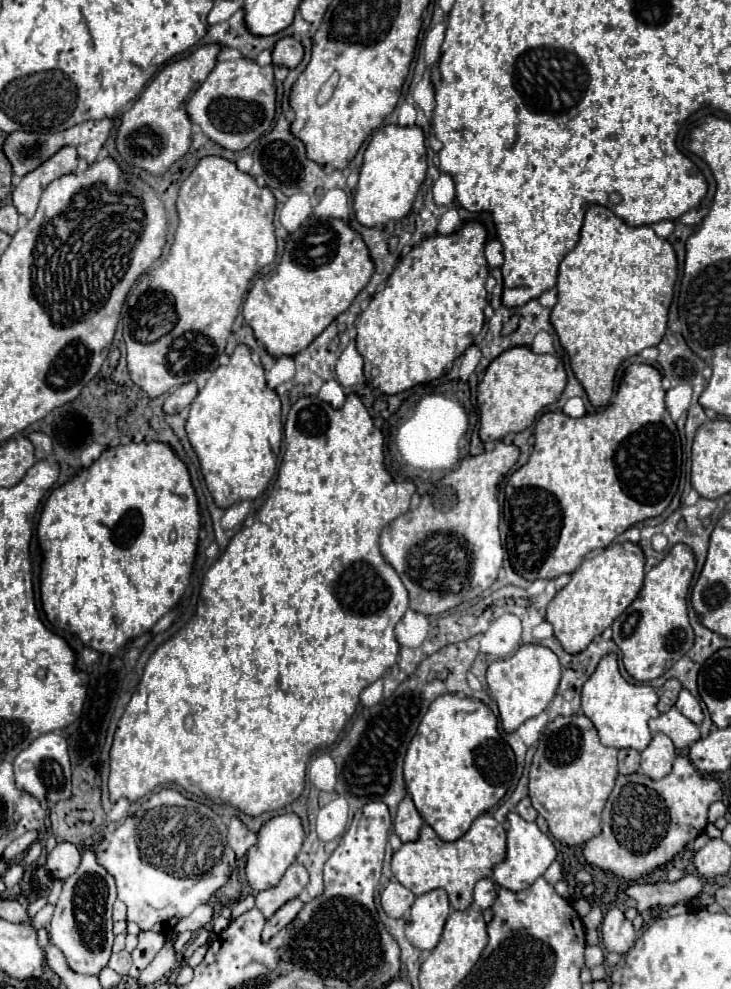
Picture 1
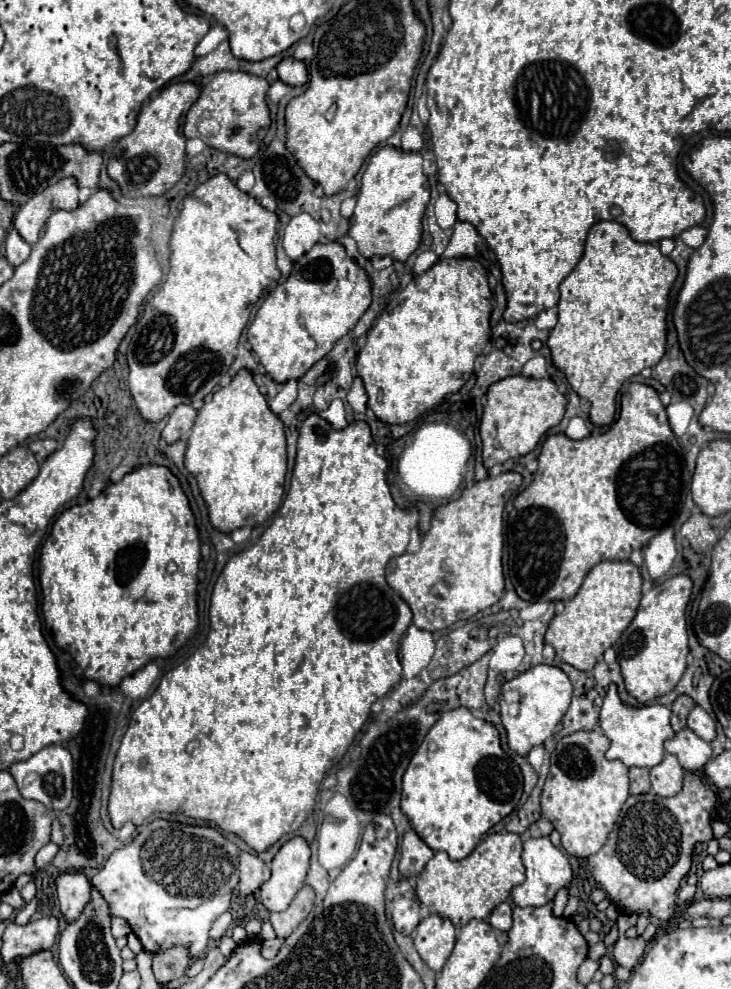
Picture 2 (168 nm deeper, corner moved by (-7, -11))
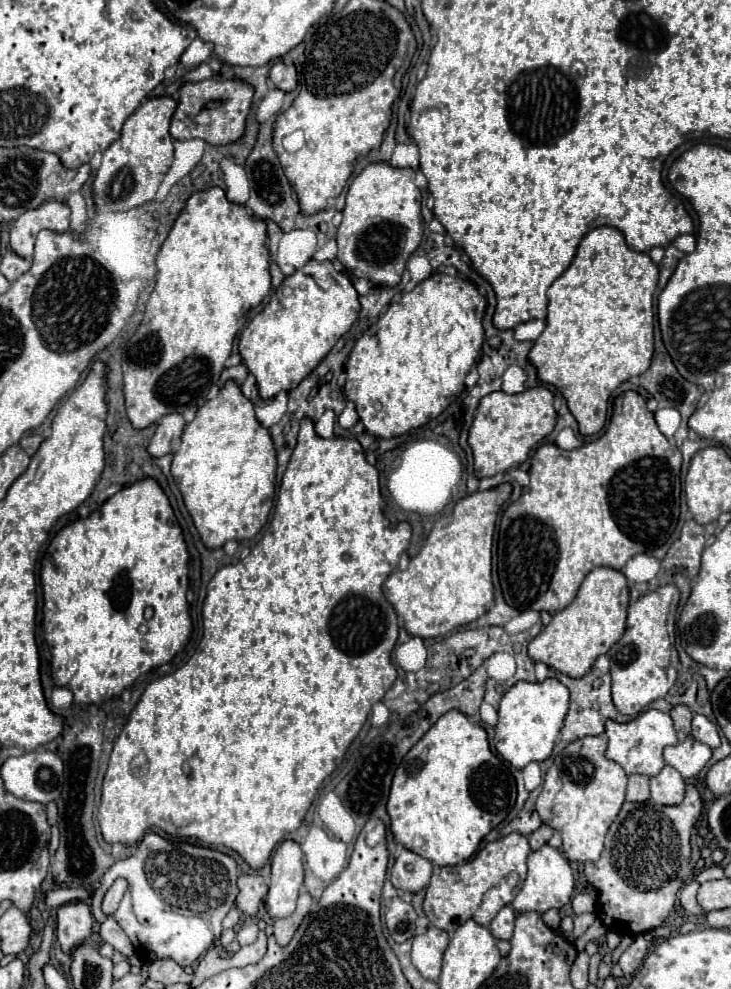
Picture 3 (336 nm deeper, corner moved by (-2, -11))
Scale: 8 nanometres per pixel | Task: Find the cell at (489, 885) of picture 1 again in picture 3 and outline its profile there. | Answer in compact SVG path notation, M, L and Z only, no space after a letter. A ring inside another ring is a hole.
M505 905L497 917L491 921L489 929L497 939L511 939L513 935L513 921L515 921L515 911L511 905Z

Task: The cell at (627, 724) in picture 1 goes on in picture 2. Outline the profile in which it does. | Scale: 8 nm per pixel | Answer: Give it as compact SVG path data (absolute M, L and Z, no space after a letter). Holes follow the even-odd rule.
M610 685L602 711L600 711L600 727L604 735L610 739L610 747L606 751L606 759L618 759L628 767L656 767L664 757L664 741L676 735L670 727L670 709L664 705L644 705L644 707L628 707L620 701L616 693L616 685Z

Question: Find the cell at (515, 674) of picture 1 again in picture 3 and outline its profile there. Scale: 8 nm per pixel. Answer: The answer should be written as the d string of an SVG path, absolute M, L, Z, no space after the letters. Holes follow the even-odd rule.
M555 677L529 683L517 681L501 699L499 723L495 727L495 749L515 769L523 769L531 761L545 761L555 745L555 739L563 727L563 717L569 709L569 691Z

